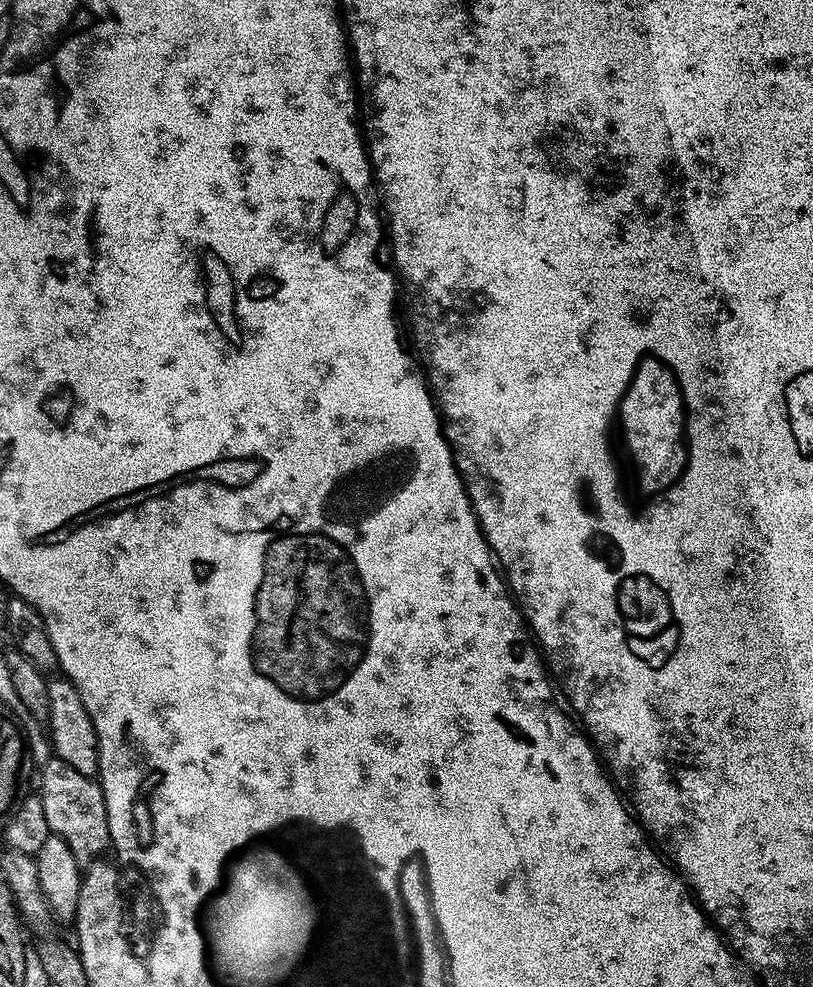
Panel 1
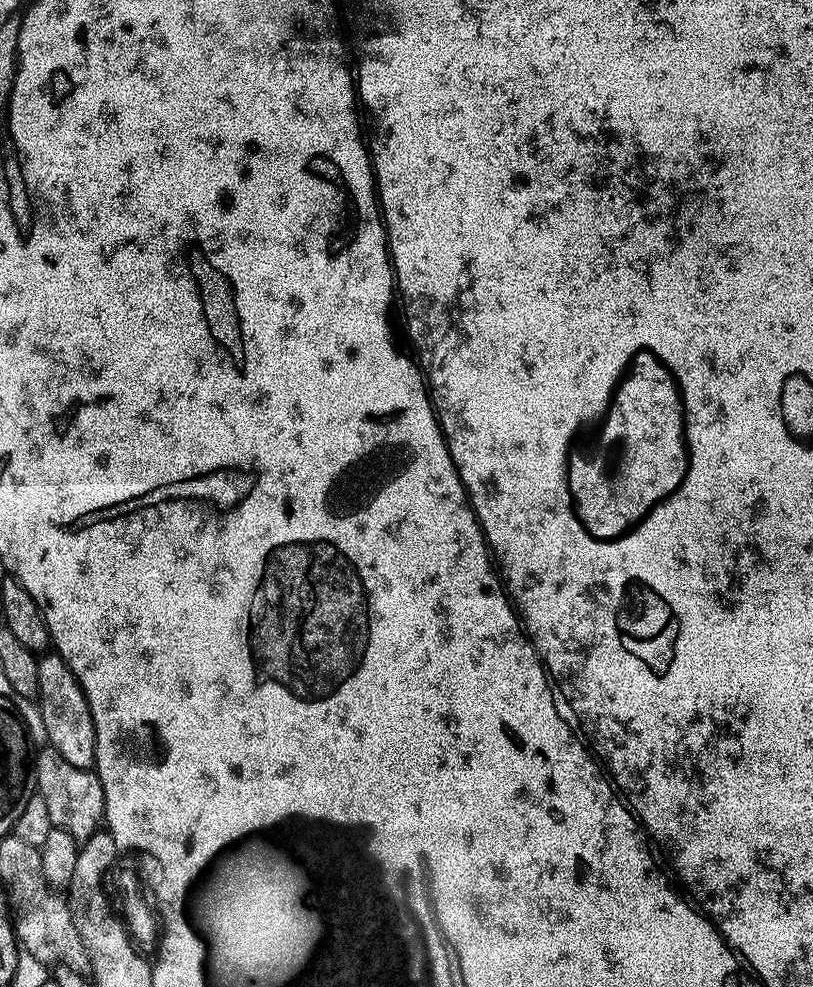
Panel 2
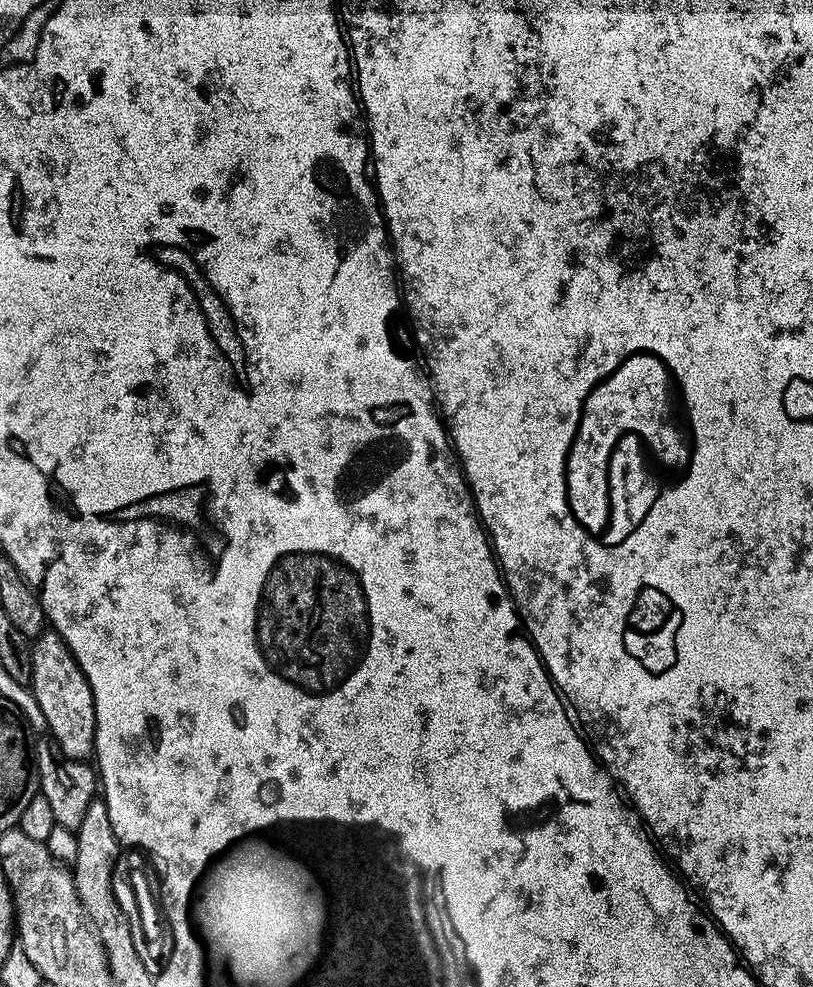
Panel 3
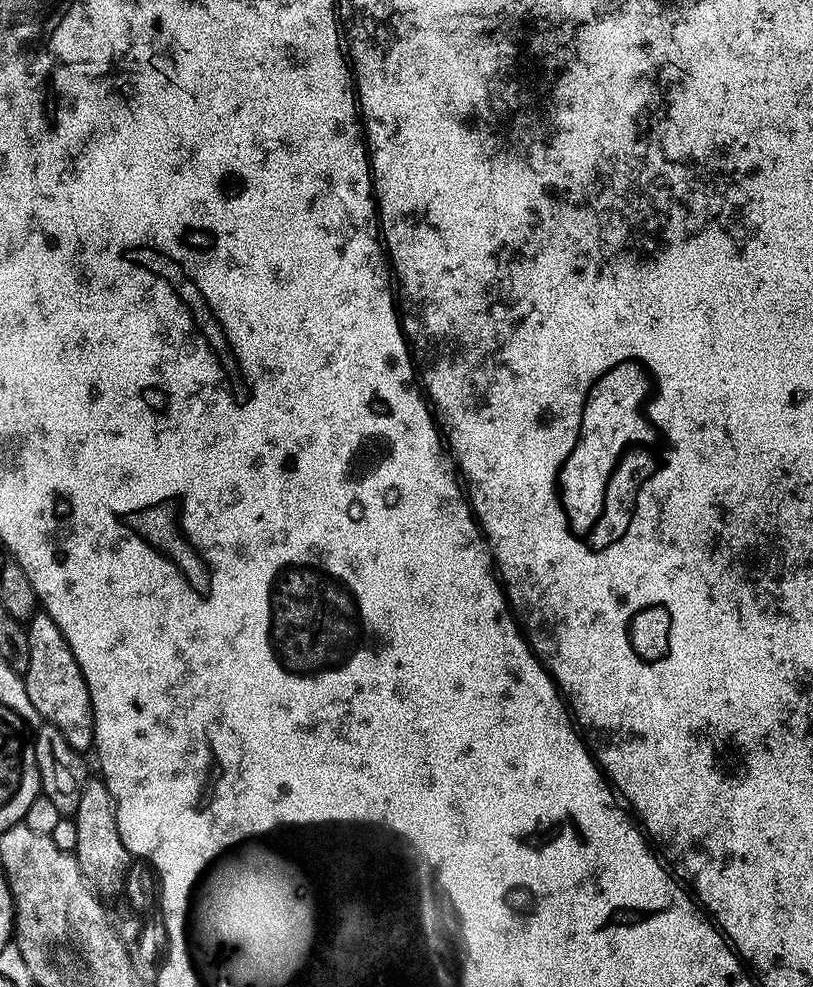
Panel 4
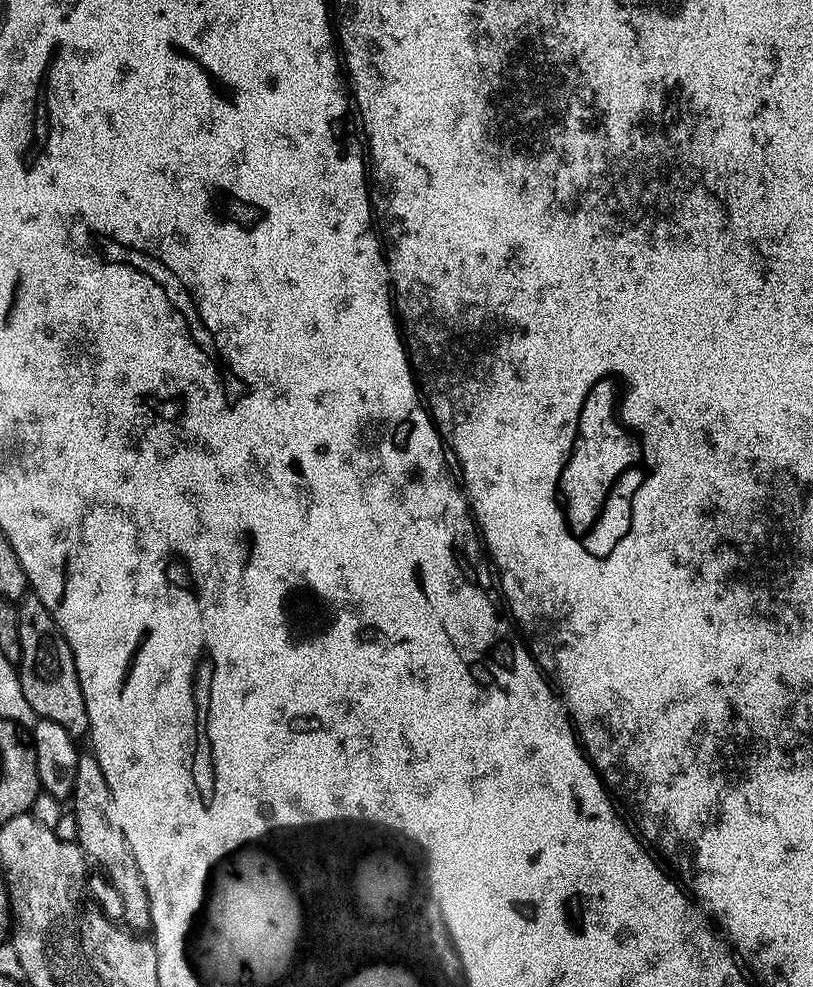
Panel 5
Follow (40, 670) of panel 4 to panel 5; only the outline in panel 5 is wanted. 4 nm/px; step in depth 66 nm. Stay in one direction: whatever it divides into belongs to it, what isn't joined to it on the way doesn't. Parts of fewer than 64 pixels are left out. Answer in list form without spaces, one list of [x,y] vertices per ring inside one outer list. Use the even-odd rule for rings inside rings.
[[[29,594],[19,601],[16,613],[20,643],[18,675],[22,694],[26,694],[26,702],[30,702],[39,719],[58,722],[58,726],[62,726],[62,730],[66,730],[66,734],[70,734],[73,738],[87,737],[90,725],[86,714],[86,698],[78,682],[74,654],[66,638],[58,630],[50,610],[42,606],[42,602],[35,594]]]

